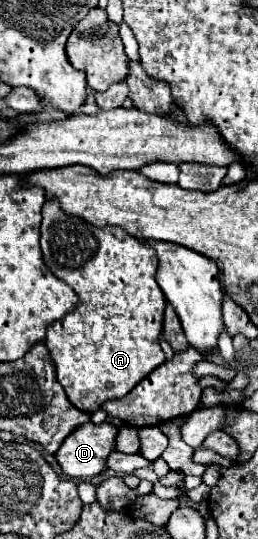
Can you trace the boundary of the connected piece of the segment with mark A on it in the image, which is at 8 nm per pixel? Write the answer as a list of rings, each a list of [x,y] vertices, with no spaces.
[[[49,199],[43,205],[41,251],[51,273],[79,295],[79,305],[47,327],[45,345],[69,401],[83,413],[95,413],[107,399],[127,395],[165,361],[159,347],[165,297],[155,281],[155,249],[119,227],[93,227],[67,215],[57,199]]]

